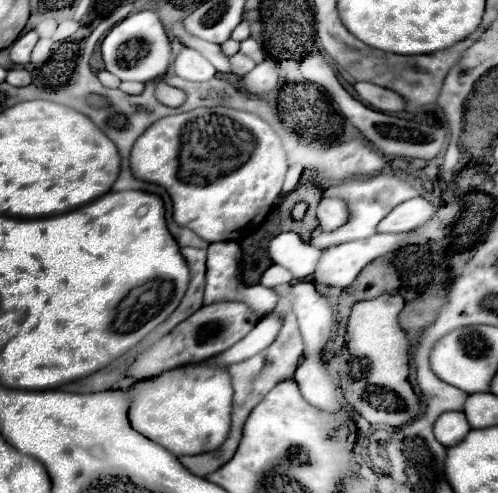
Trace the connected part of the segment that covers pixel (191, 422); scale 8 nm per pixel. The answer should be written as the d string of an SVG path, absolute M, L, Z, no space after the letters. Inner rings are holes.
M188 364L132 386L130 424L174 456L204 454L220 448L230 432L232 382L226 368Z

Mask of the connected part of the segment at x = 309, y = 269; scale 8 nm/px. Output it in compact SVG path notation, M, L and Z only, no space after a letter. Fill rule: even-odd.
M286 232L270 240L268 254L274 264L288 268L294 276L310 276L316 270L322 250L312 244L304 244L298 234Z

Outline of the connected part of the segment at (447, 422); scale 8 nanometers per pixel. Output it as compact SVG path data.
M444 412L434 424L434 436L446 448L456 446L470 432L470 424L462 412Z

